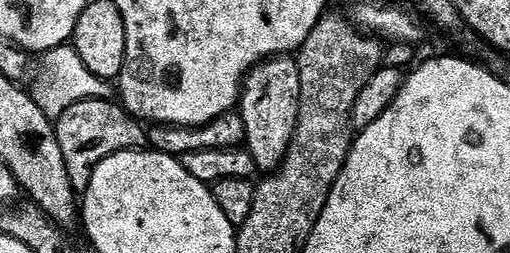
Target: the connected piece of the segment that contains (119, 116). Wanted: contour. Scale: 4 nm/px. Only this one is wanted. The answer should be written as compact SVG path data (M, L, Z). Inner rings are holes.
M113 99L79 101L56 119L55 126L59 149L63 149L63 161L67 161L67 177L71 177L71 185L79 193L87 190L95 169L104 159L120 151L142 150L147 143L142 120L130 115L120 102Z

